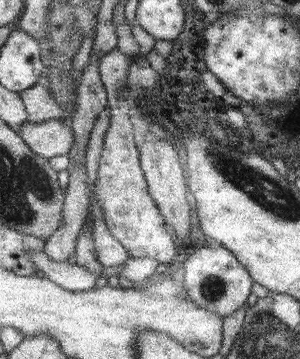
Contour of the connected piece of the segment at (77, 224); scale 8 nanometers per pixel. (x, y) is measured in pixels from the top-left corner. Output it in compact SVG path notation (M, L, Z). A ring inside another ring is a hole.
M72 165L71 182L66 191L61 227L49 238L43 250L55 261L66 261L76 254L79 236L91 210L91 187L87 183L87 165Z

